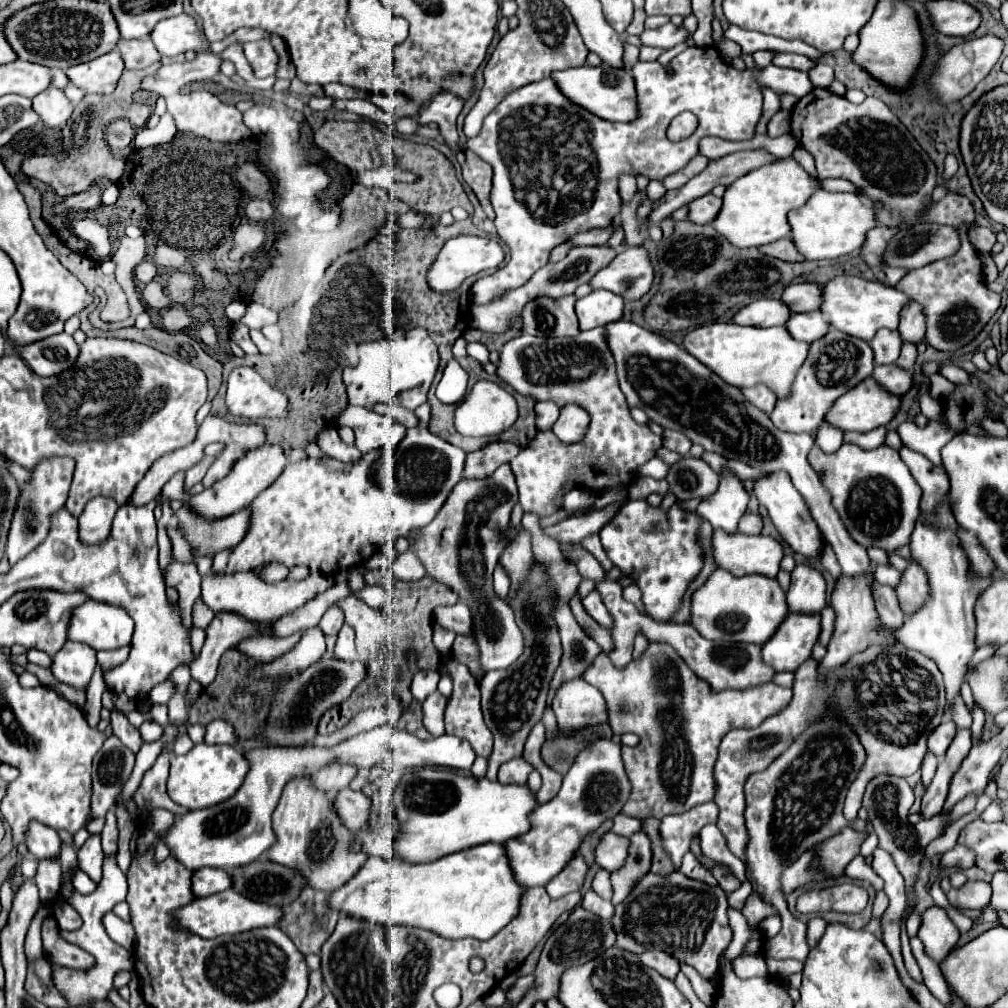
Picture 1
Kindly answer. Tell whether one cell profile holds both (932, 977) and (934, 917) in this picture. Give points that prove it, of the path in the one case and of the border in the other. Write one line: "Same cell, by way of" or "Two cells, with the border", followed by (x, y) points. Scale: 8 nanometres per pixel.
Two cells, with the border (917, 935), (923, 941), (924, 949), (925, 952), (928, 954), (928, 957), (931, 957), (934, 961), (940, 963)

